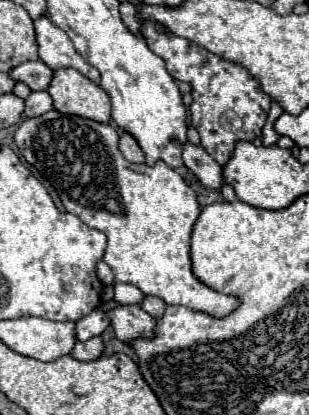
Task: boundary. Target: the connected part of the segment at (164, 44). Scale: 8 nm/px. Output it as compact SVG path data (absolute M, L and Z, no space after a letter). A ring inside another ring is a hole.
M152 19L142 21L140 33L148 47L166 61L168 73L178 81L190 83L192 87L190 123L200 133L202 147L220 165L224 165L226 159L230 159L236 141L254 141L256 137L262 135L262 127L266 123L272 99L260 89L258 79L254 79L246 67L234 61L226 61L224 57L206 51L194 41L174 35L164 25Z

